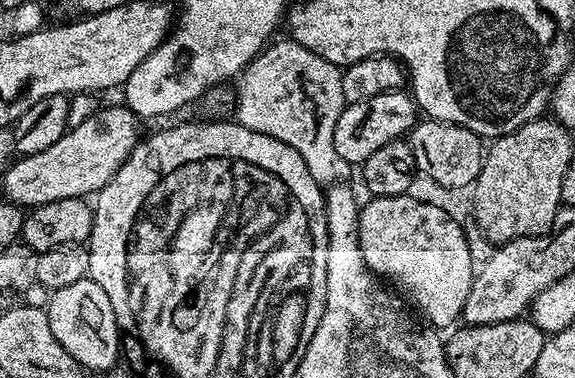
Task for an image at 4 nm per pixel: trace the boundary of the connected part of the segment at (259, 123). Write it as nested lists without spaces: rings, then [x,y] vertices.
[[[294,40],[270,43],[253,59],[240,77],[235,98],[238,123],[256,133],[279,138],[299,151],[311,176],[323,188],[348,181],[353,166],[335,149],[335,123],[345,108],[342,69]]]

